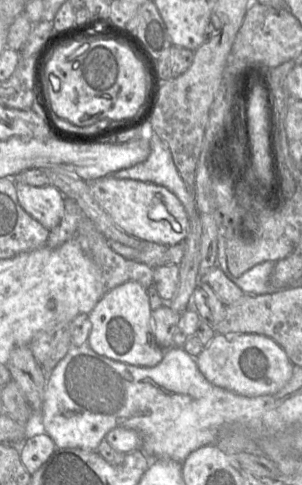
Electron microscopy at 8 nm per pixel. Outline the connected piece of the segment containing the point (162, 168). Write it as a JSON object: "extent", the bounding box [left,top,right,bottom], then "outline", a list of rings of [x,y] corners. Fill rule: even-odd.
{"extent":[109,133,199,218],"outline":[[[154,133],[149,143],[150,155],[146,161],[109,176],[119,180],[135,180],[165,187],[182,203],[188,218],[199,215],[195,198],[178,173],[168,145]]]}

